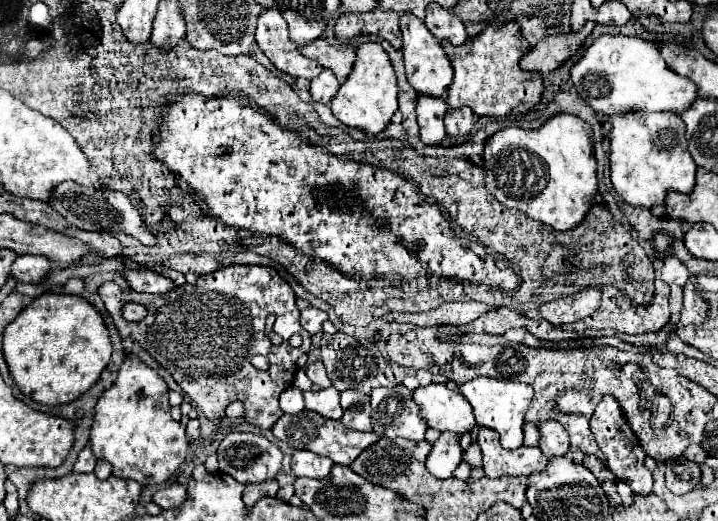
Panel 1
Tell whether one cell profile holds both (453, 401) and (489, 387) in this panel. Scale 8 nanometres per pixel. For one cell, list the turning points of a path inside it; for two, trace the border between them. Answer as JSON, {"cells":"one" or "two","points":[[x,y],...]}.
{"cells":"two","points":[[458,390],[464,395],[464,398],[466,398],[466,400],[469,402],[469,405],[473,408],[473,415],[477,424]]}

